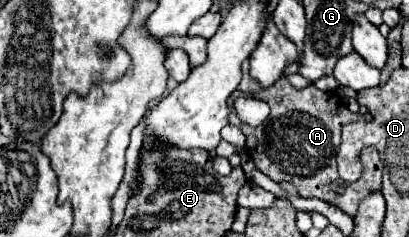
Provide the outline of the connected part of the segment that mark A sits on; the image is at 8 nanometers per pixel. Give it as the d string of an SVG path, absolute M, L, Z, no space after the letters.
M281 77L273 87L261 89L257 93L251 93L253 99L261 99L269 103L271 113L269 119L259 127L249 127L239 121L233 101L241 97L241 91L233 91L229 97L229 125L235 125L243 131L247 137L247 153L253 159L255 167L265 173L275 183L291 183L301 197L317 197L321 201L327 201L341 209L347 215L355 215L359 201L371 193L381 189L381 159L377 149L373 147L363 148L360 159L363 164L361 177L355 183L345 183L337 173L337 149L341 139L341 125L369 119L369 115L351 113L347 105L341 101L337 93L325 93L317 89L315 85L307 85L305 89L295 89L287 77Z

